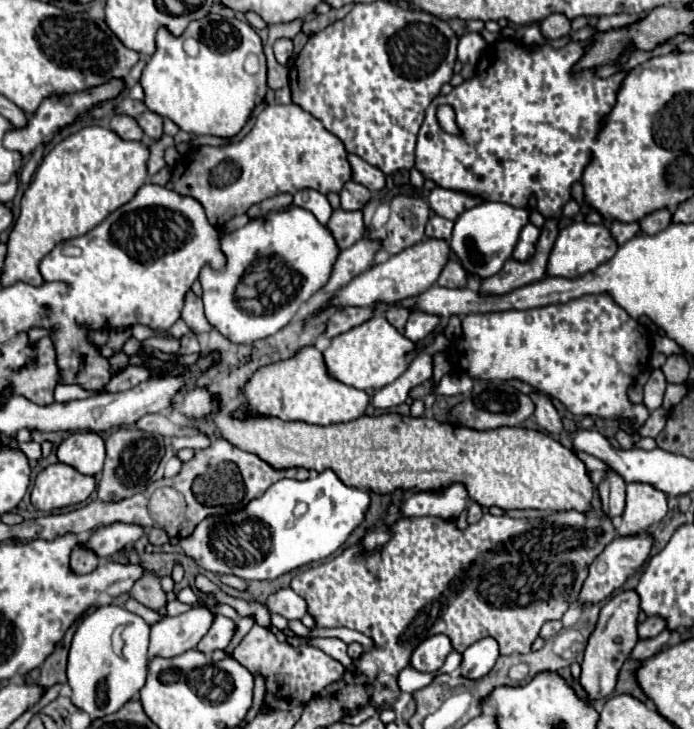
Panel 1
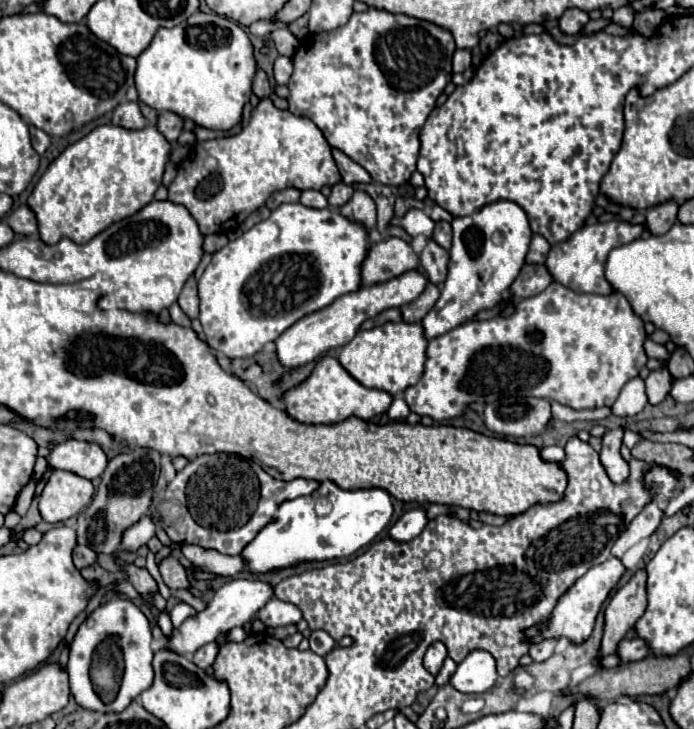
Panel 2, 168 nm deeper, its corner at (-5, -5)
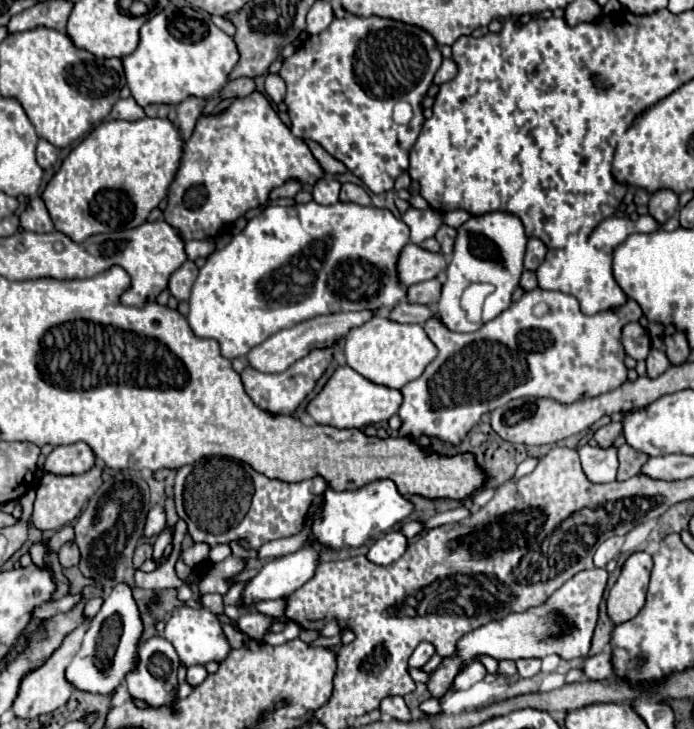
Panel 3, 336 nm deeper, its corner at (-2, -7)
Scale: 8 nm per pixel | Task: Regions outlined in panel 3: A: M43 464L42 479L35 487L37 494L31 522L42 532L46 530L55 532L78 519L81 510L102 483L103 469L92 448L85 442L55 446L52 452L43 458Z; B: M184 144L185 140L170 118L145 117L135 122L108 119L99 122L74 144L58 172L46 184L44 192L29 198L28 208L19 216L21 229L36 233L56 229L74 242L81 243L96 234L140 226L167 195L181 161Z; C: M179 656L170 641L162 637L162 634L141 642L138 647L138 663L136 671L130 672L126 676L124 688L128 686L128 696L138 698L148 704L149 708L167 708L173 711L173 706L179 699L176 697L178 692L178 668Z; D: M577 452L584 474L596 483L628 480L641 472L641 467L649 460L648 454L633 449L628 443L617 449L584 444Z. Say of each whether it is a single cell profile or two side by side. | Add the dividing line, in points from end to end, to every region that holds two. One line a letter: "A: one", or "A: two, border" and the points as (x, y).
A: two, border (99, 463), (84, 473), (78, 474), (56, 474), (43, 470)
B: two, border (39, 195), (47, 212), (55, 228)
C: one
D: two, border (617, 448), (618, 464), (617, 479)

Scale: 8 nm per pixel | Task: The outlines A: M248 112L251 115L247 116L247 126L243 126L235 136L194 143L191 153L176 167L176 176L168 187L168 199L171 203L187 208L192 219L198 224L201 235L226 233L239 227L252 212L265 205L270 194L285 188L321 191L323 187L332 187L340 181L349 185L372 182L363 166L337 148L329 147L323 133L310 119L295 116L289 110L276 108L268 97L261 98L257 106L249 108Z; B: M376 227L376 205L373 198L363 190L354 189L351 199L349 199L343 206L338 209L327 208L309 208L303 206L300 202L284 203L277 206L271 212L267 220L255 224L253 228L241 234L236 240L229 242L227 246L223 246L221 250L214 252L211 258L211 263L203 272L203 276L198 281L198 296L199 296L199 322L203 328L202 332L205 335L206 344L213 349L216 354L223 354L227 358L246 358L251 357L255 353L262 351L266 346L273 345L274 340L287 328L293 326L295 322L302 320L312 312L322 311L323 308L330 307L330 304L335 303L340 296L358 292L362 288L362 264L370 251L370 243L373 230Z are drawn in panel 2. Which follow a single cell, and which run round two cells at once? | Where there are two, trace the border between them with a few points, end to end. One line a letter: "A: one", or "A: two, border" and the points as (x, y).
A: two, border (331, 147), (330, 153), (338, 170), (340, 180)
B: two, border (337, 210), (350, 219), (362, 223), (371, 232)

